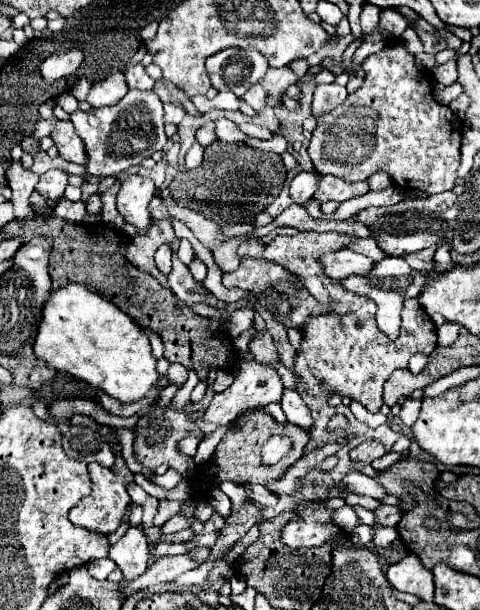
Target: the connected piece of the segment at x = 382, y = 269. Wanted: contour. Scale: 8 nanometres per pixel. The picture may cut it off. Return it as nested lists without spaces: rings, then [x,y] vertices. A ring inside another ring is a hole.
[[[385,257],[383,261],[377,263],[377,267],[365,275],[365,277],[349,277],[345,281],[341,281],[345,289],[369,297],[377,303],[377,323],[379,329],[389,335],[391,339],[395,339],[395,335],[399,335],[399,327],[401,327],[401,307],[403,301],[407,297],[419,297],[421,291],[431,283],[431,275],[421,275],[421,271],[413,271],[401,257]]]

